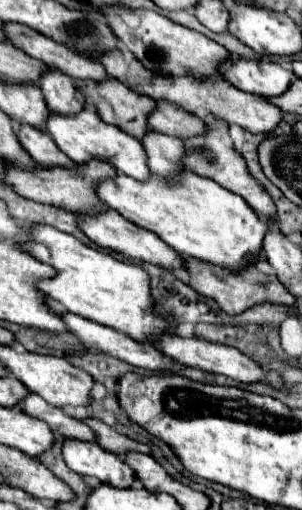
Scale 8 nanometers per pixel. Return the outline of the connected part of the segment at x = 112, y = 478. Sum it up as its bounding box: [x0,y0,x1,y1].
[62,438,134,488]

